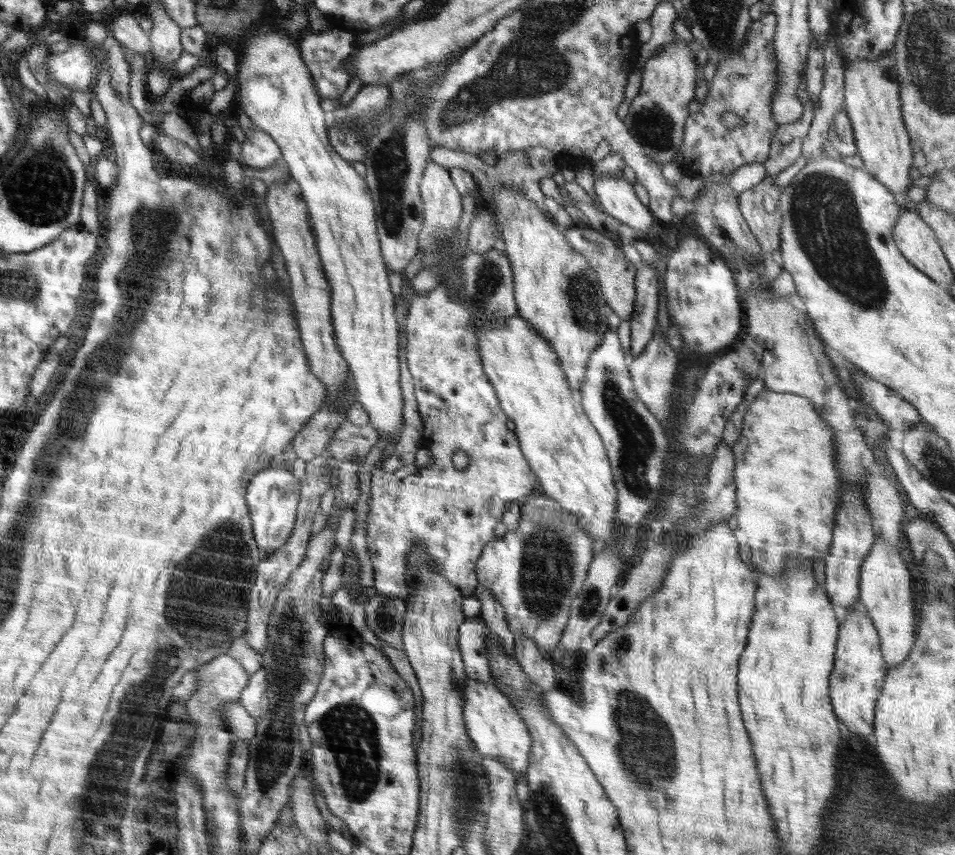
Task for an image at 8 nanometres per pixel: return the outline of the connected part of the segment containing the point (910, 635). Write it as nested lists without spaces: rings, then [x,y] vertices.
[[[875,534],[870,554],[862,560],[859,602],[878,632],[881,656],[886,662],[887,670],[896,668],[906,660],[910,655],[910,648],[914,646],[917,614],[912,603],[912,584],[907,564],[880,534]]]

